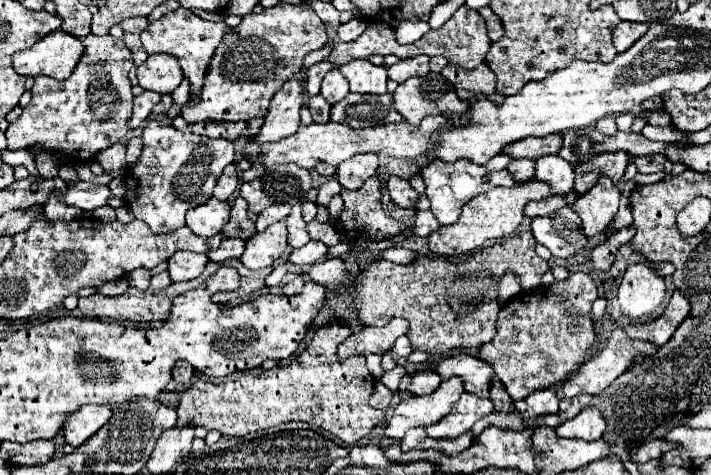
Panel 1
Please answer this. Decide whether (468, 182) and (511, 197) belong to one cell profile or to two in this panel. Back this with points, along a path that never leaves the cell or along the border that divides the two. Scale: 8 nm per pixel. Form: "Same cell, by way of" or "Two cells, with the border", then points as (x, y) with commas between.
Two cells, with the border (440, 225), (455, 224), (459, 219), (463, 206), (475, 196), (484, 194), (487, 190), (491, 190), (491, 188), (511, 187), (518, 183)

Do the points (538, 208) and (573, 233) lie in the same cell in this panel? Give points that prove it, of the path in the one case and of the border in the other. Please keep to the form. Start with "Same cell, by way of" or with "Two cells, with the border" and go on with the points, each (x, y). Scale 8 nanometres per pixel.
Two cells, with the border (532, 219), (535, 218), (535, 216), (548, 216), (554, 214), (557, 210), (559, 210), (559, 208), (564, 208), (565, 206), (571, 207)

